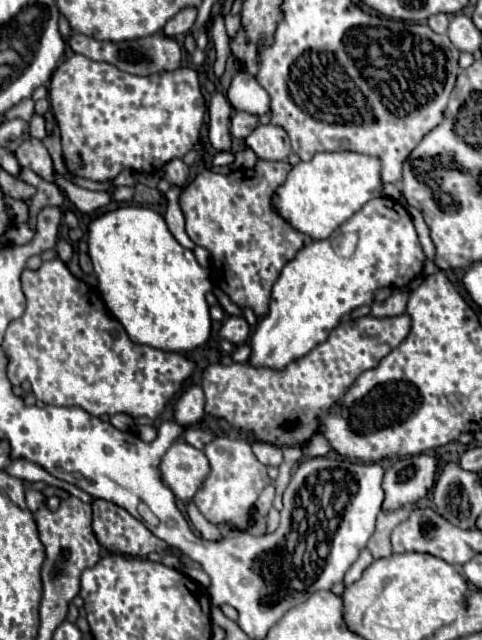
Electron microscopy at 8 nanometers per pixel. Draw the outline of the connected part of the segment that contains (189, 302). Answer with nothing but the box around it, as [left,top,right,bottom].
[88,204,212,352]

